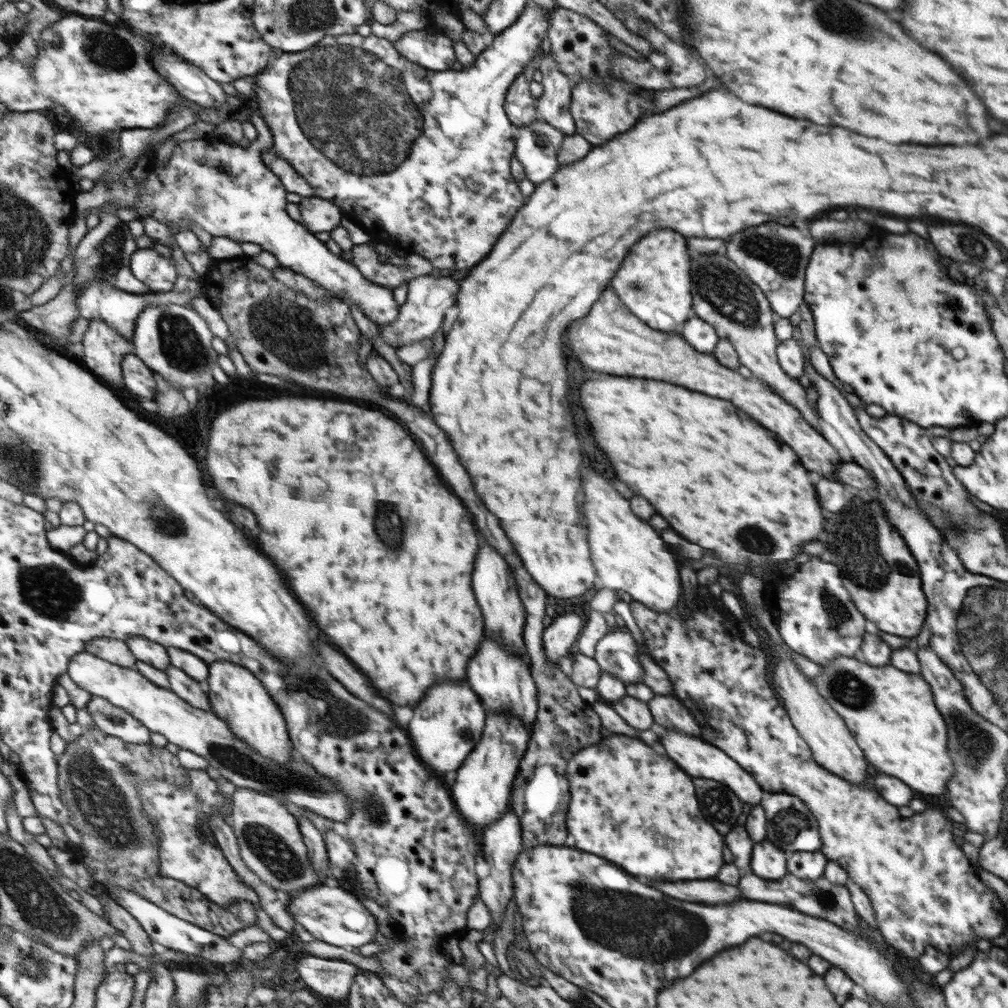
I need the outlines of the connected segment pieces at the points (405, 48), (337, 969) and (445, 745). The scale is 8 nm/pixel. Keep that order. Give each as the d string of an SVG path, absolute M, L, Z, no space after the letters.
M424 29L408 31L393 45L409 61L428 70L447 71L456 62L453 40L444 35L432 36Z
M315 955L302 957L296 968L309 990L337 1000L350 998L357 974L364 972L342 959L327 959Z
M444 682L432 686L428 690L428 696L424 696L424 704L420 704L420 708L414 708L414 718L410 720L408 730L412 732L412 740L416 740L416 748L420 748L420 760L424 760L424 764L428 764L438 774L444 774L458 770L483 738L486 717L480 697L470 684Z

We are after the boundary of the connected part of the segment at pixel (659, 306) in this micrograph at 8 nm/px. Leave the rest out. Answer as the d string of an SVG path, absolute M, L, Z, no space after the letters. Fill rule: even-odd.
M656 230L652 236L644 236L640 244L632 248L628 260L623 260L620 276L611 280L610 286L615 289L624 304L646 325L660 332L682 333L684 324L694 317L692 312L692 293L690 278L690 256L686 240L682 234L672 230Z

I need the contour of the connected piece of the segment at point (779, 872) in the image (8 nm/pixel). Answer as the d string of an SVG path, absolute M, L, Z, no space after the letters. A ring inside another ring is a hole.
M760 842L754 844L754 854L752 854L752 870L756 876L766 878L766 880L778 880L786 876L786 858L780 848L776 848L770 842Z

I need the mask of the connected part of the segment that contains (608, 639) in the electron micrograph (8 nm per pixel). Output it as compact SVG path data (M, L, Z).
M628 630L608 632L593 656L602 672L618 677L625 685L641 682L644 669L638 664L638 648Z

